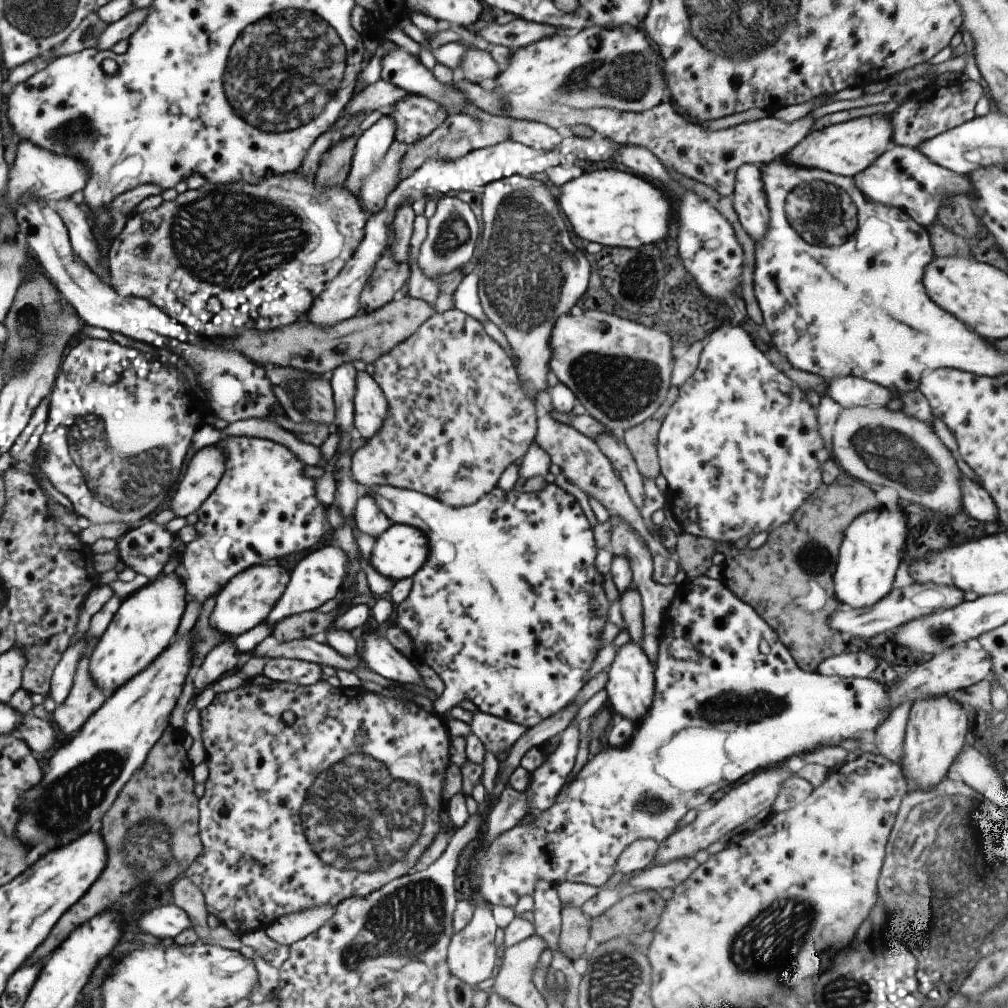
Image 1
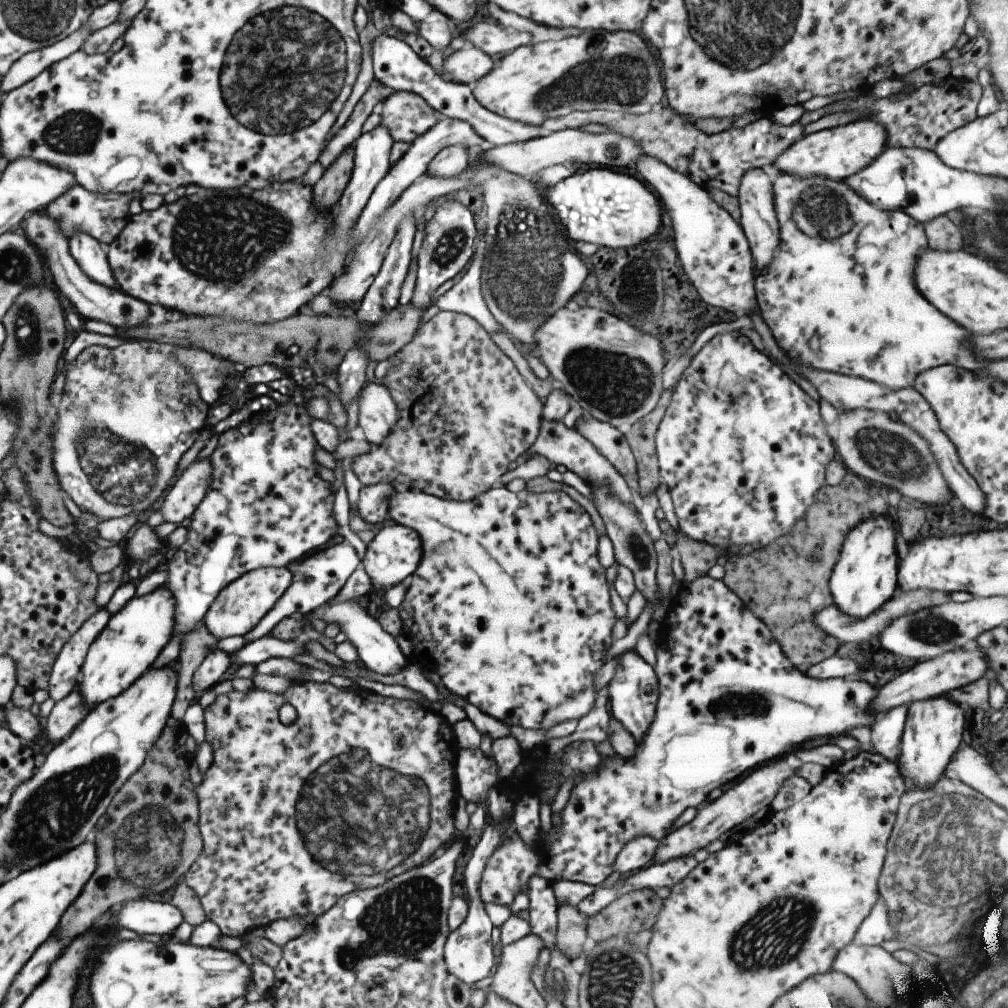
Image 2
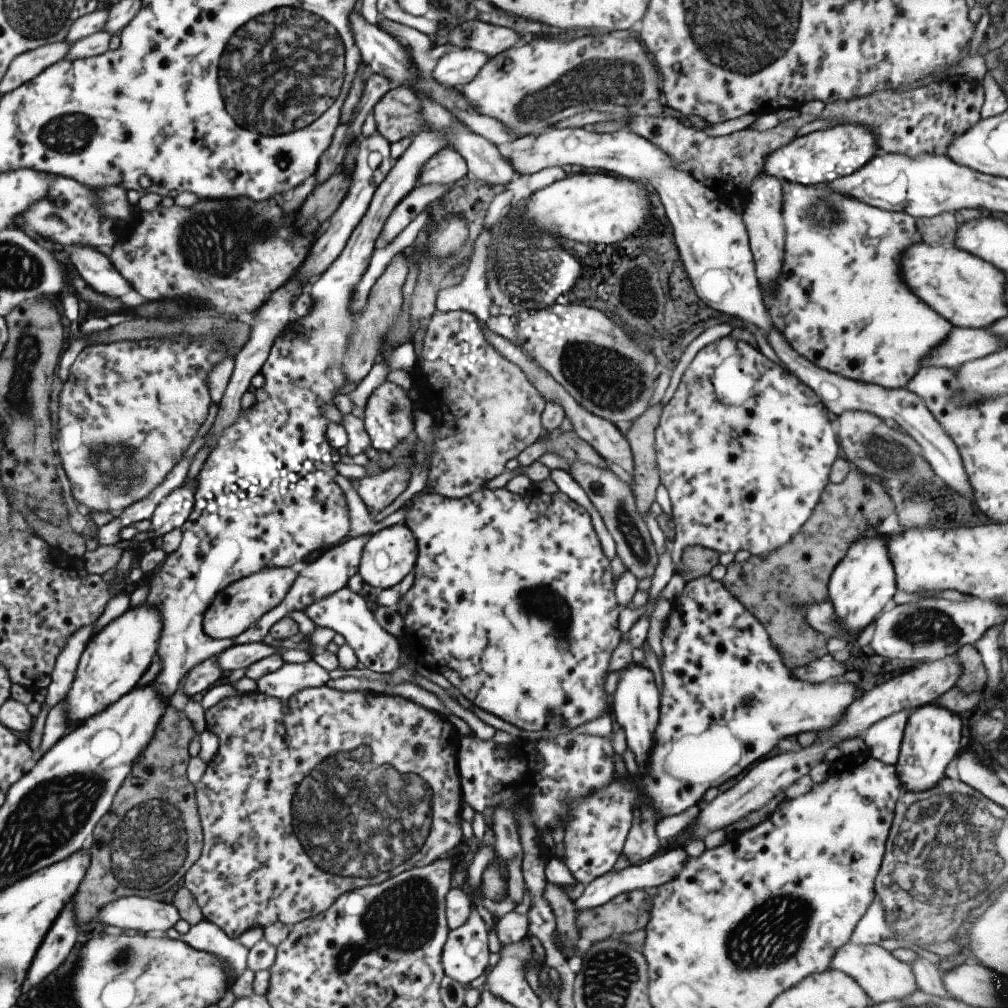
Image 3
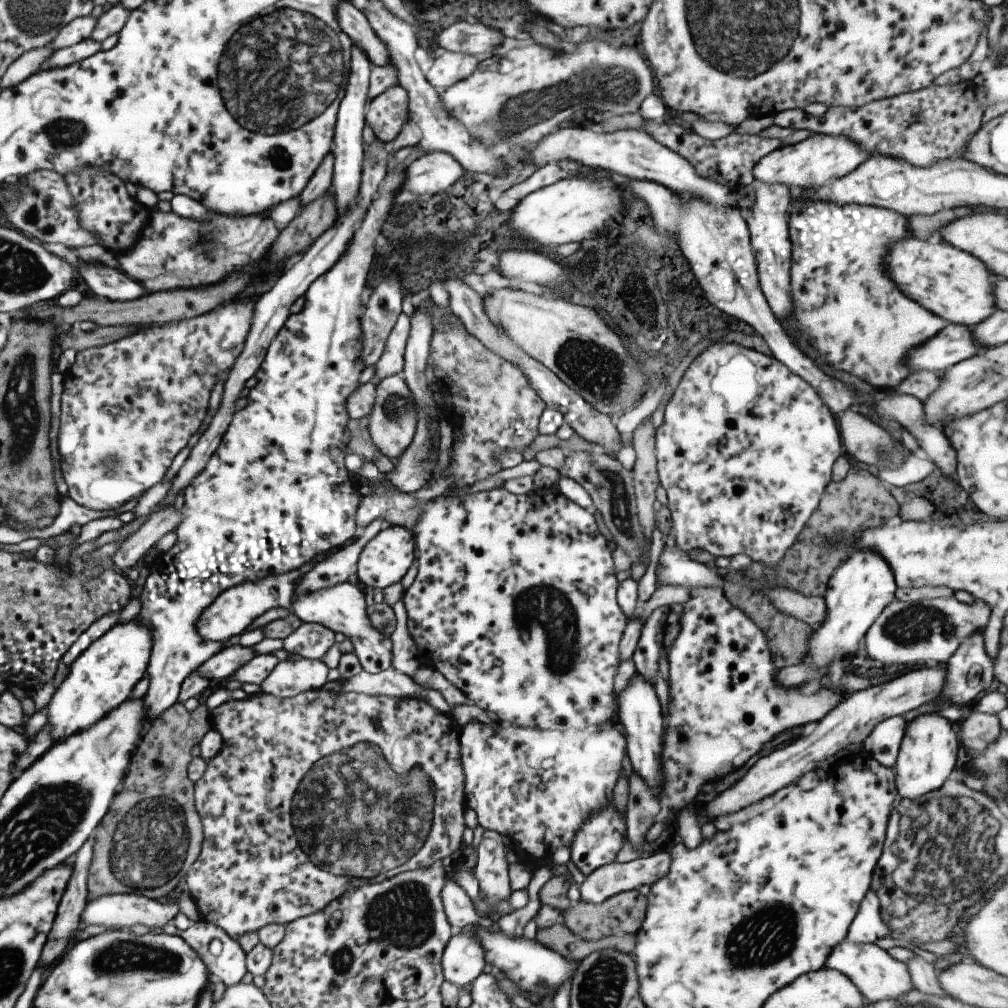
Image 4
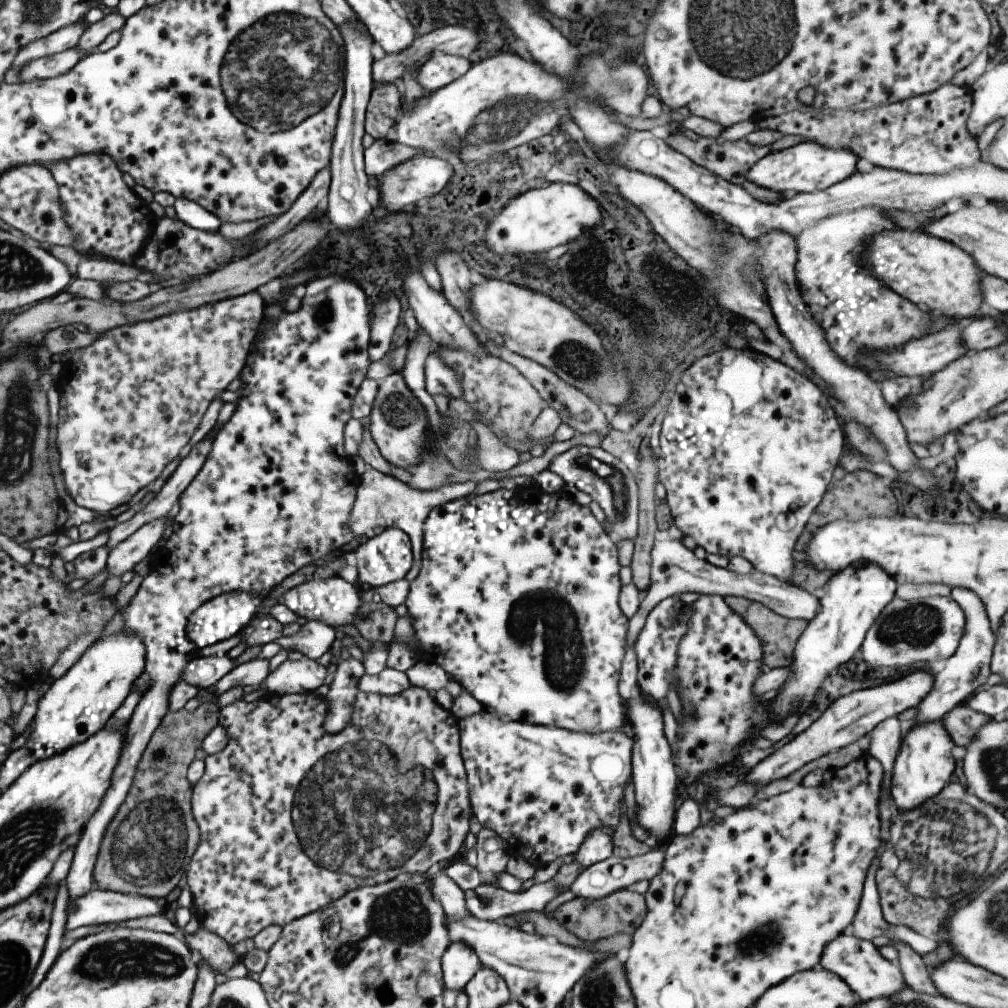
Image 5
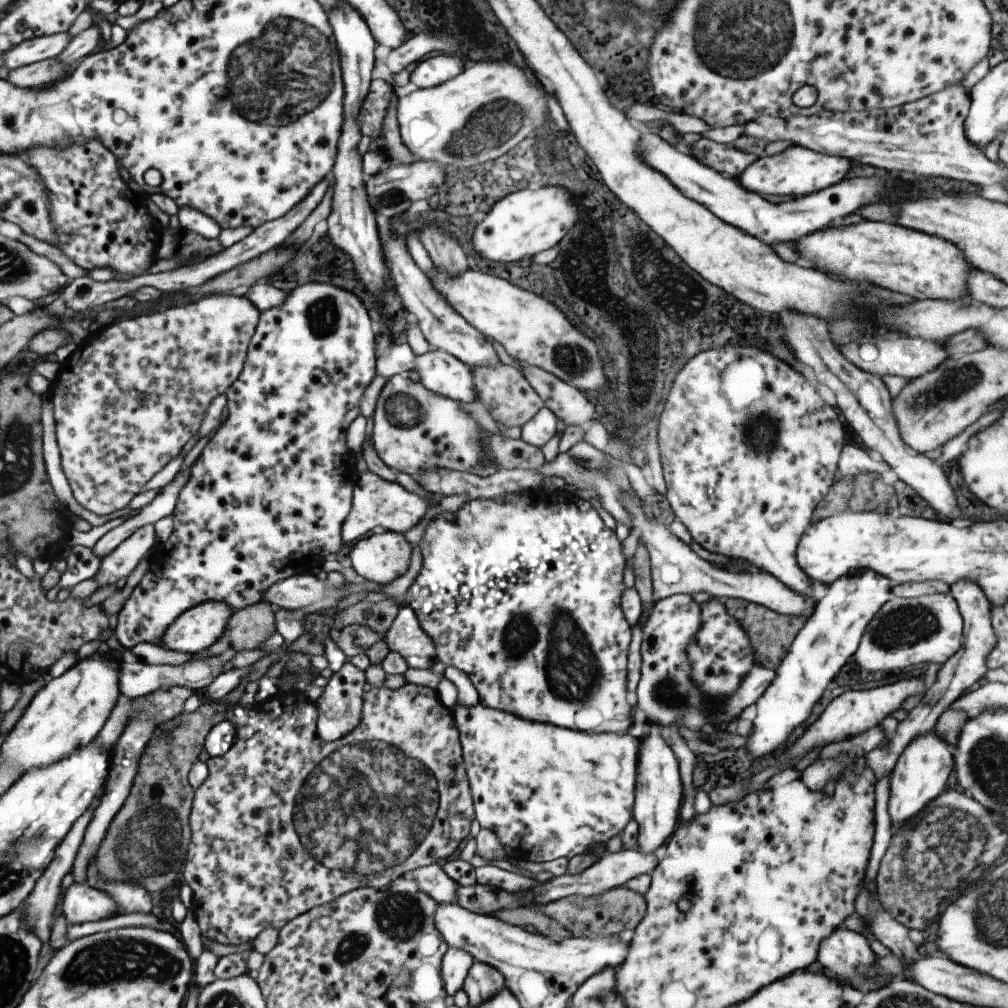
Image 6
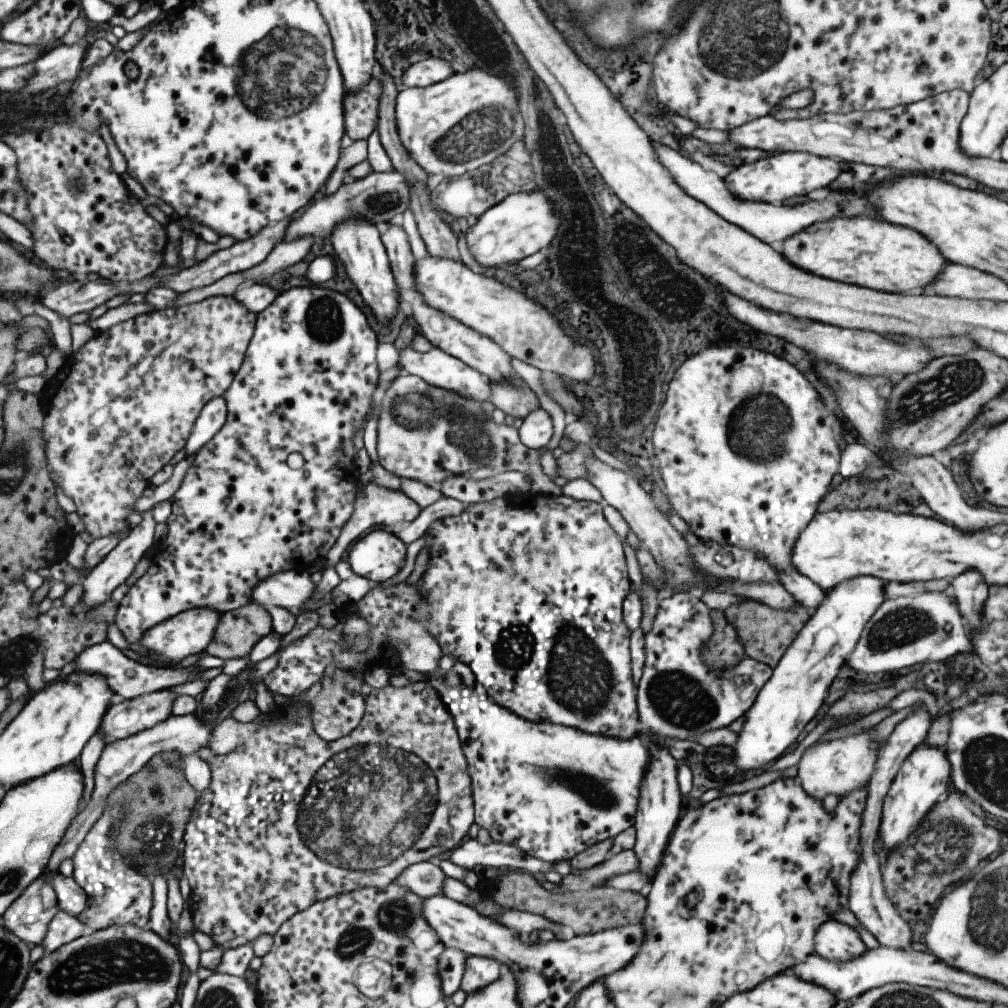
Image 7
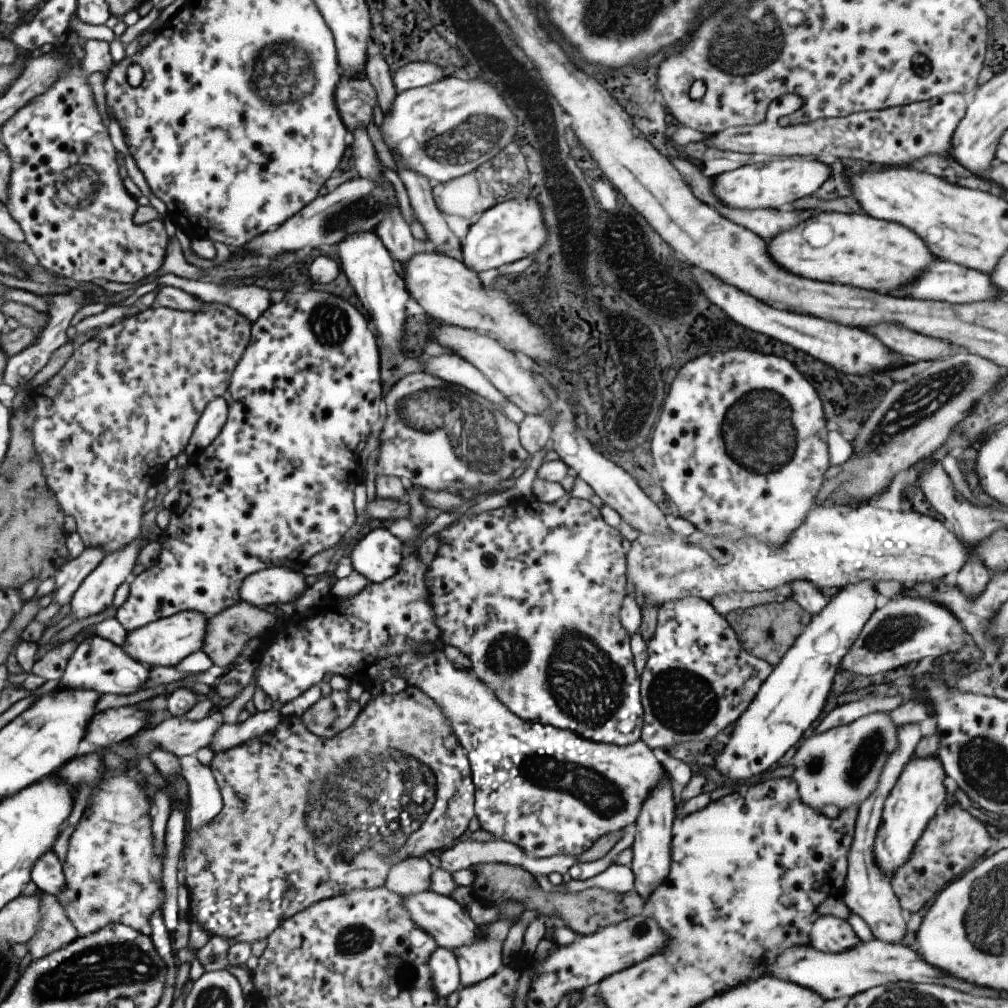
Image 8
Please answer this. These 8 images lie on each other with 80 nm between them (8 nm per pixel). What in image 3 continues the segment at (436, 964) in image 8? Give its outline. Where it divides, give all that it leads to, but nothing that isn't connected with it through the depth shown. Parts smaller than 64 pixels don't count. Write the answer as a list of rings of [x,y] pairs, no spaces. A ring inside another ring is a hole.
[[[475,906],[465,924],[451,929],[444,942],[440,963],[445,976],[469,987],[471,980],[487,974],[492,956],[487,949],[487,930]]]

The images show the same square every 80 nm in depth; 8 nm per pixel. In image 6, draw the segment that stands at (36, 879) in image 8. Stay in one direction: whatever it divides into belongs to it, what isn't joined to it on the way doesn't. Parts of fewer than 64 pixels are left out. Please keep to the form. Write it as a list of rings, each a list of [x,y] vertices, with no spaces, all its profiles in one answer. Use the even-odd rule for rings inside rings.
[[[75,882],[65,890],[62,910],[67,925],[105,921],[120,912],[118,904],[105,891]]]

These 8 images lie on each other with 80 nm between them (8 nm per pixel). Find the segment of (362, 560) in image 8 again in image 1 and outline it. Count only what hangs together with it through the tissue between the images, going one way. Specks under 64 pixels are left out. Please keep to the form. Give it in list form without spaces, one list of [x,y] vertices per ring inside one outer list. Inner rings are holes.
[[[391,522],[389,528],[375,538],[371,550],[371,565],[375,572],[390,578],[393,582],[410,577],[421,568],[428,553],[427,537],[414,526]]]

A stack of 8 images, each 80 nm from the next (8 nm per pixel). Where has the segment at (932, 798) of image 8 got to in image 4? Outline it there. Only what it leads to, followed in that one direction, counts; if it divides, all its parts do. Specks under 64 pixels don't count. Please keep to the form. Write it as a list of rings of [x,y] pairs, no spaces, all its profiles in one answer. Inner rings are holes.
[[[923,713],[906,723],[893,766],[896,791],[902,799],[917,799],[936,791],[949,772],[962,762],[962,749],[954,731],[954,723],[937,713]]]

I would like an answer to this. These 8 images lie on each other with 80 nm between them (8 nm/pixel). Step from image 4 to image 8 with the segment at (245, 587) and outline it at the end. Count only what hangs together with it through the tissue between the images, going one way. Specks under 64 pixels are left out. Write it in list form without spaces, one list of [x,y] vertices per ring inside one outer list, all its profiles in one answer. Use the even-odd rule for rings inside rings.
[[[181,611],[126,633],[121,648],[138,663],[149,664],[149,669],[155,666],[176,666],[180,660],[202,647],[206,620],[200,612]]]

